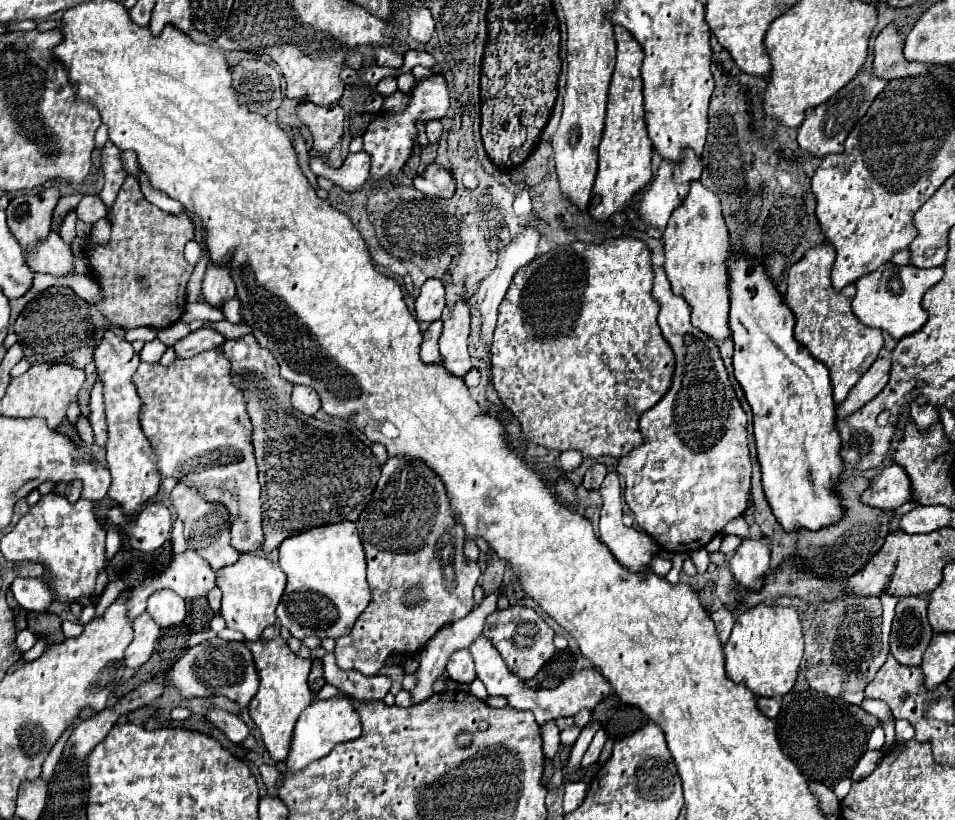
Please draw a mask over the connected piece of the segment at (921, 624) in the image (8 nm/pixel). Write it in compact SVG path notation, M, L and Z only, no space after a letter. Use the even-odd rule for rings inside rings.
M900 597L890 633L890 653L902 665L918 667L932 639L926 617L928 601L924 597Z

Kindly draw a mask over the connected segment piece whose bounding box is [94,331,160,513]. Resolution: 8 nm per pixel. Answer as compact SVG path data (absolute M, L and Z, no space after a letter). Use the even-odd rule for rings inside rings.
M104 333L100 345L94 351L94 363L98 379L104 385L104 405L106 405L106 423L108 423L108 443L106 443L106 463L112 475L112 485L108 495L124 507L126 513L138 511L150 497L156 495L160 487L160 473L156 471L156 453L148 443L140 427L140 407L144 407L132 375L140 365L138 353L132 345L122 339L120 333Z

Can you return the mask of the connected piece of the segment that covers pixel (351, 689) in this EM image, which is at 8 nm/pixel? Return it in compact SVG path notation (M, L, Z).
M324 655L324 679L340 689L342 695L350 695L354 699L362 701L374 701L384 699L384 695L390 691L390 679L384 675L366 677L356 671L344 671L336 665L334 655Z

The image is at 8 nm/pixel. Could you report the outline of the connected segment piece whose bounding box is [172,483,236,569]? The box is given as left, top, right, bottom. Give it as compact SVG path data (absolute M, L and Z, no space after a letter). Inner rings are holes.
M178 483L174 487L172 495L174 495L176 513L184 521L184 537L186 537L188 549L192 549L200 557L204 557L212 565L212 569L232 565L236 561L236 549L230 545L228 509L224 505L220 505L220 503L202 499L202 495L194 487L188 487L186 483Z

